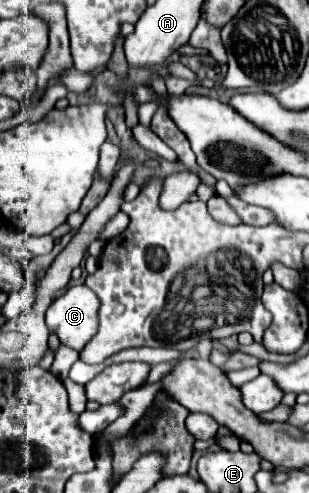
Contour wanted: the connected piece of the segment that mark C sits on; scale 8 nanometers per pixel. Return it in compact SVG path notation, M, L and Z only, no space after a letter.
M88 286L68 288L46 310L46 326L60 342L76 352L96 334L98 298Z

